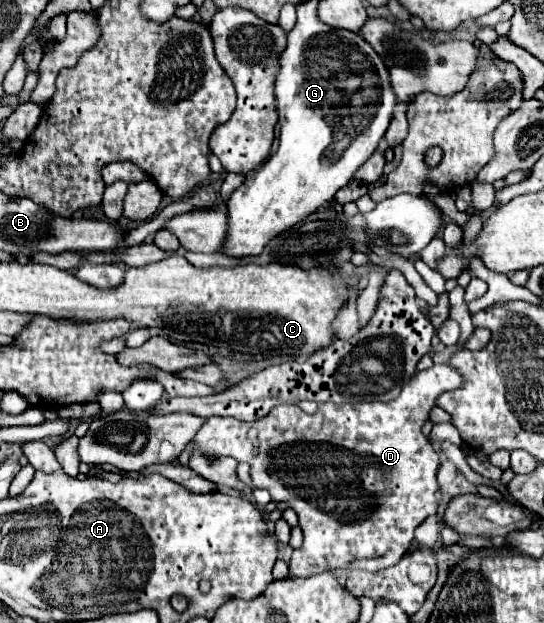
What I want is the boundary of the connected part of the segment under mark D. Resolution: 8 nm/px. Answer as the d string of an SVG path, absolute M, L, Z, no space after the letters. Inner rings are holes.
M443 363L419 371L407 385L403 385L401 395L387 403L319 403L319 409L313 415L307 415L297 405L277 405L269 411L269 415L251 423L233 417L209 417L179 461L181 465L187 465L195 447L209 459L229 455L237 461L245 461L251 465L251 479L257 489L267 489L273 501L285 501L297 511L299 527L303 531L303 545L291 555L291 577L311 577L335 569L387 569L407 553L415 527L419 527L429 515L437 513L439 455L421 433L421 427L429 419L435 399L443 391L459 387L461 381L463 377L453 367ZM327 421L331 423L333 433L325 433Z

